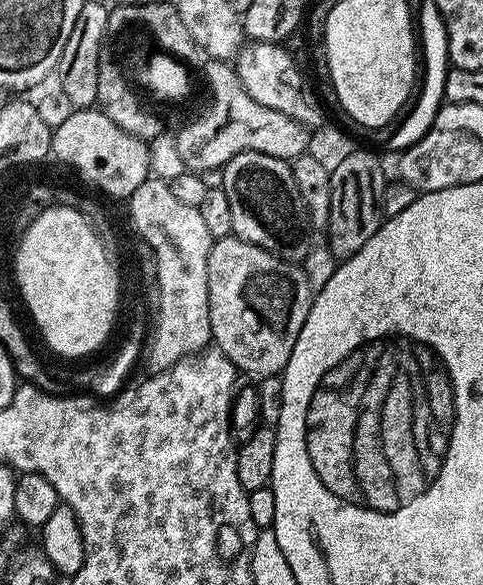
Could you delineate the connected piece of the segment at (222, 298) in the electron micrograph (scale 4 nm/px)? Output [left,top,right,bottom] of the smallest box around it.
[208,235,312,378]

